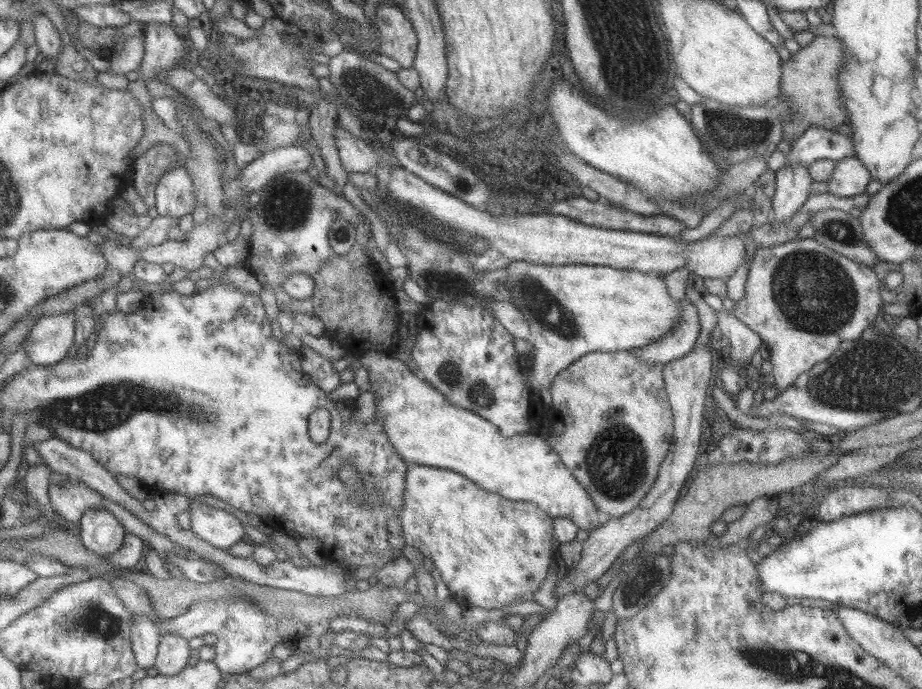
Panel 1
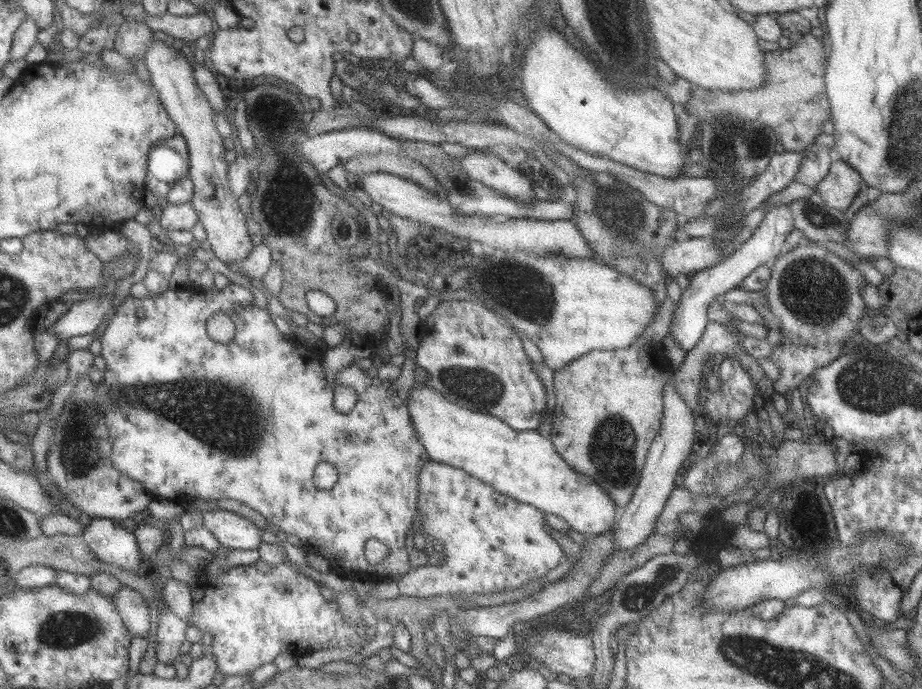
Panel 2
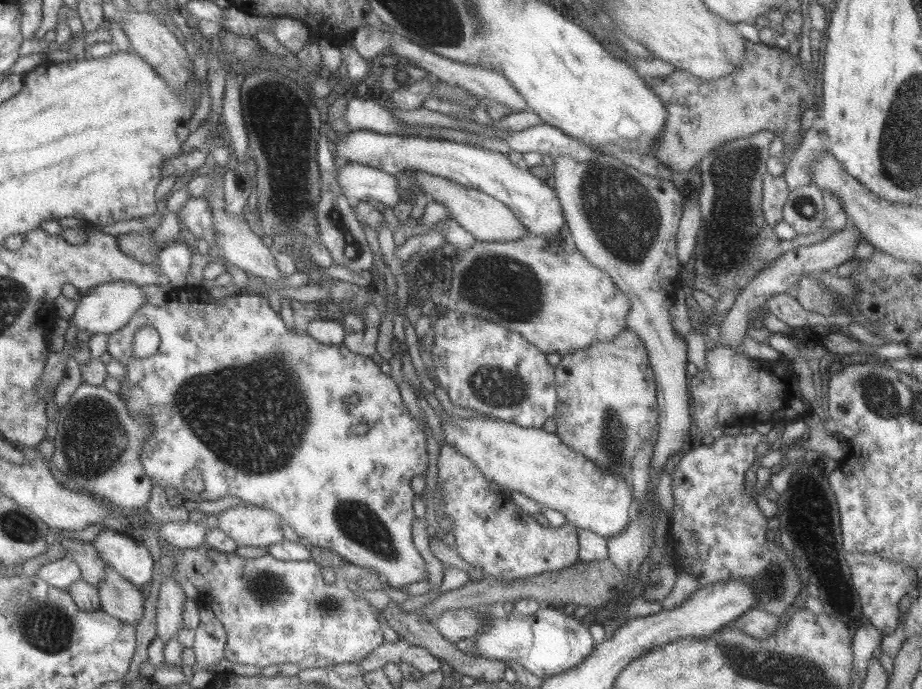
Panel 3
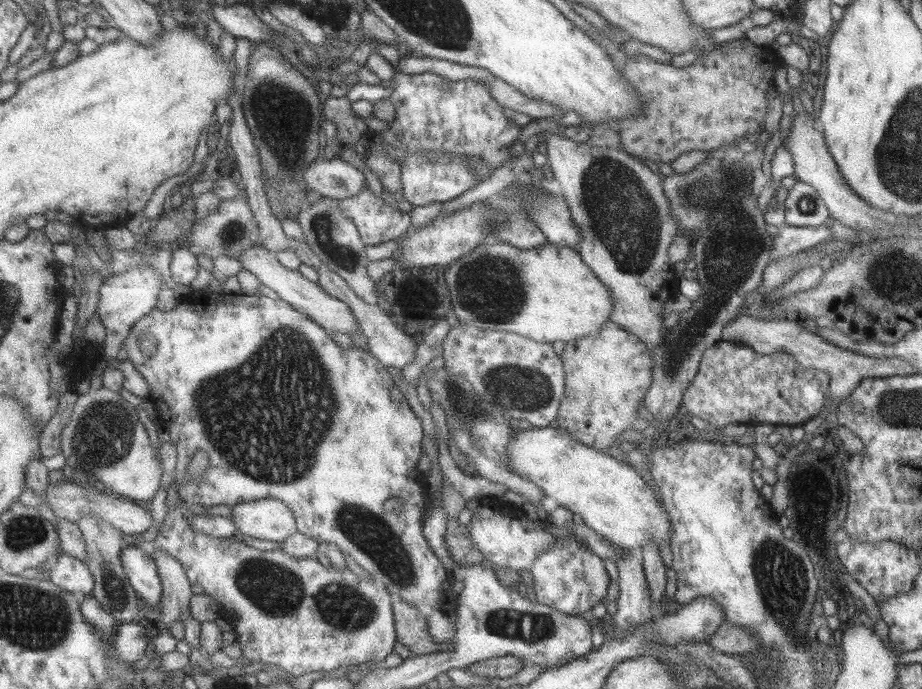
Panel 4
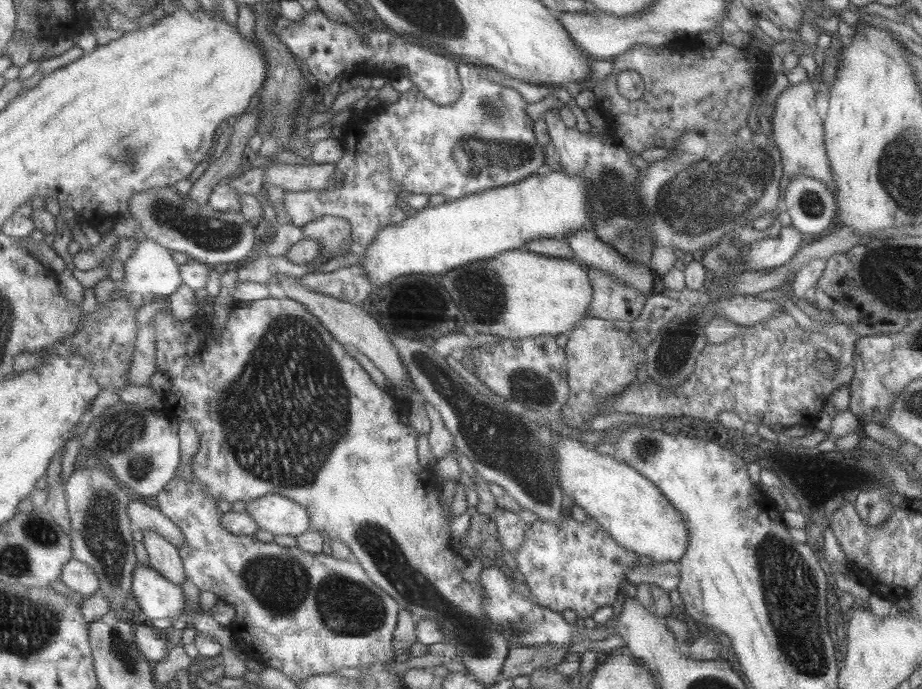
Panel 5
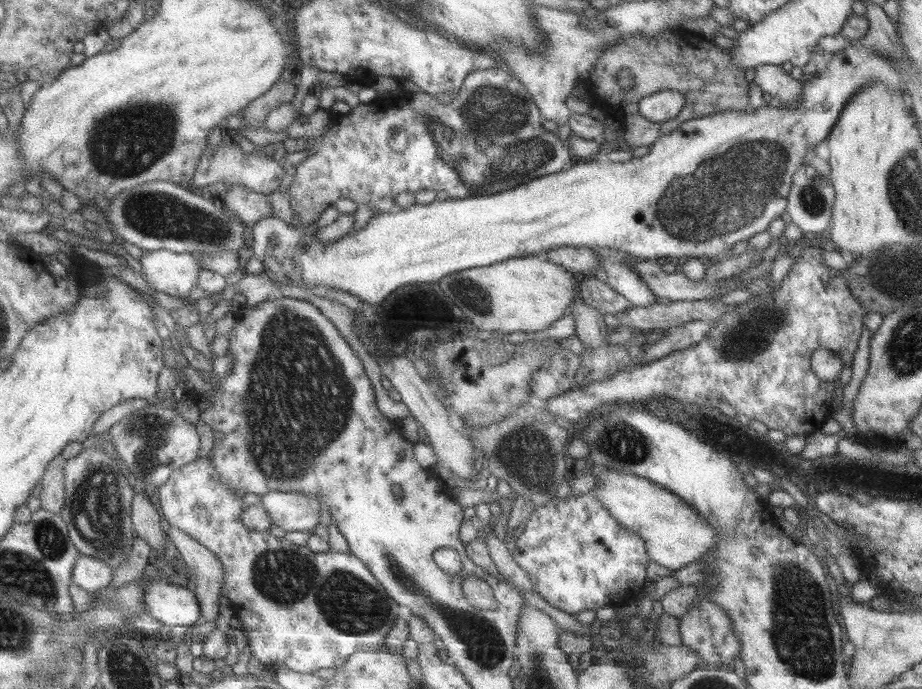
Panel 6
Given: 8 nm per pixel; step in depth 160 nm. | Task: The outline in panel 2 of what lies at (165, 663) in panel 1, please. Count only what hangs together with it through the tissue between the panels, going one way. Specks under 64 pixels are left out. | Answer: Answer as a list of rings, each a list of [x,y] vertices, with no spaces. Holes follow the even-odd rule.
[[[171,607],[159,616],[156,632],[156,656],[158,662],[173,664],[179,660],[181,646],[187,642],[188,622],[179,618]]]

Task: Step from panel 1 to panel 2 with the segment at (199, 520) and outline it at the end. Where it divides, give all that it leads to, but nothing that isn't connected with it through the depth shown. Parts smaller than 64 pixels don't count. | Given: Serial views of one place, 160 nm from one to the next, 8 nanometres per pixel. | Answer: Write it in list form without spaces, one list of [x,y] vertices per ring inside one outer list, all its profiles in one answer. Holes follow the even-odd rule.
[[[212,510],[201,513],[202,525],[217,539],[223,548],[255,550],[263,544],[259,529],[251,520],[229,510]]]

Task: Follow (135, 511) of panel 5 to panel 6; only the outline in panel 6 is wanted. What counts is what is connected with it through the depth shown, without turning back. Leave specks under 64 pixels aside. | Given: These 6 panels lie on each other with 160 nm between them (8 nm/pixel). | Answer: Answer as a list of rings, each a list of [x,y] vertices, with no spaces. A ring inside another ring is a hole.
[[[170,525],[167,534],[178,549],[188,568],[198,578],[193,585],[198,595],[202,616],[199,623],[217,620],[219,602],[224,587],[224,570],[222,562],[209,549],[195,541],[187,532]]]

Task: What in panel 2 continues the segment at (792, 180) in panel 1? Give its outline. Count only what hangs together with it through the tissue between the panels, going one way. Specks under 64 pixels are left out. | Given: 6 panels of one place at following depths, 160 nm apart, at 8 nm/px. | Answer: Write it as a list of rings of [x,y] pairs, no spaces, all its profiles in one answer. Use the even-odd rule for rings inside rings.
[[[775,206],[762,215],[758,226],[731,254],[724,256],[709,268],[689,275],[688,288],[681,291],[668,328],[668,335],[681,350],[689,352],[701,338],[709,322],[706,306],[715,301],[715,297],[719,294],[739,287],[741,280],[753,272],[757,266],[773,261],[779,253],[783,252],[784,240],[793,228],[794,222],[789,206]]]

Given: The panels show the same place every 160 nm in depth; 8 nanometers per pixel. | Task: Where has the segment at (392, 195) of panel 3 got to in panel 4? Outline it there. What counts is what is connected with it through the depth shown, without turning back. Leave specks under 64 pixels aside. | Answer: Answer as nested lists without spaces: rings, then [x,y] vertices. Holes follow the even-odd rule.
[[[323,157],[305,171],[305,182],[311,192],[345,200],[369,188],[367,176],[360,168],[343,159]]]

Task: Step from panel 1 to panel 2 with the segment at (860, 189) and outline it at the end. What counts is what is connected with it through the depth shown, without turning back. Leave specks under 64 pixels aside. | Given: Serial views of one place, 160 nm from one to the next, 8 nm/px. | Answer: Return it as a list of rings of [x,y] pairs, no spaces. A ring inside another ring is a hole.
[[[833,157],[827,174],[814,186],[823,203],[845,212],[860,190],[861,177],[844,160]]]

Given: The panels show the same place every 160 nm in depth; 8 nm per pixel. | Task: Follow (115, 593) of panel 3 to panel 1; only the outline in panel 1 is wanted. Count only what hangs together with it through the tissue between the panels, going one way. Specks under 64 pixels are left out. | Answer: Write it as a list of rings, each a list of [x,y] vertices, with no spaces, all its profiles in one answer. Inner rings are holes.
[[[135,614],[132,641],[138,665],[151,672],[156,666],[162,641],[162,634],[155,619],[144,614]]]

